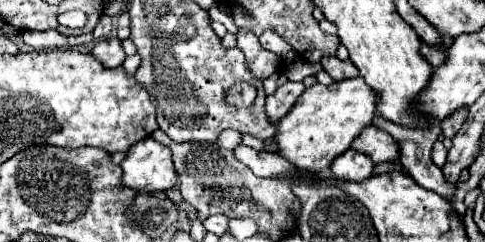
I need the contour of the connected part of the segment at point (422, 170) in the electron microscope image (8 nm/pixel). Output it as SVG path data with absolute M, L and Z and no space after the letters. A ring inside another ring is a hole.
M380 115L374 117L372 121L374 125L378 125L378 129L388 131L394 141L400 147L400 161L404 165L404 169L410 173L410 177L422 185L424 189L430 189L446 199L452 199L456 185L450 187L442 175L442 169L438 165L434 165L432 161L432 147L440 135L440 127L428 127L428 129L400 129L394 123L386 123L386 119L382 119Z

